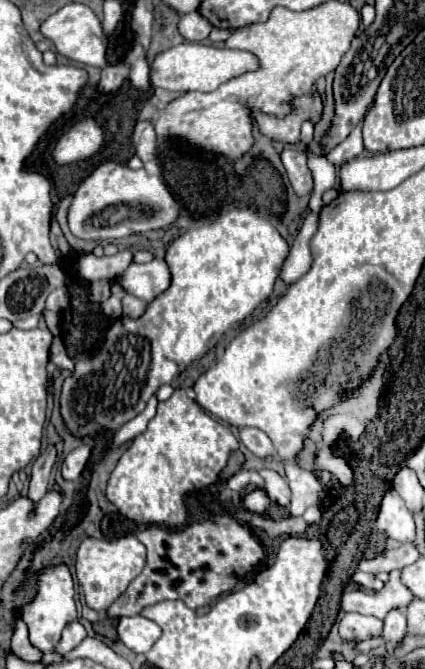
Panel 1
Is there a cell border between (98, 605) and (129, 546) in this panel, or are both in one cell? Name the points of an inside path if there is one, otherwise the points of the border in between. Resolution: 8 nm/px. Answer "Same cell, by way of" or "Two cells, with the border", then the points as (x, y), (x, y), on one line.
Same cell, by way of (110, 596), (97, 568)

